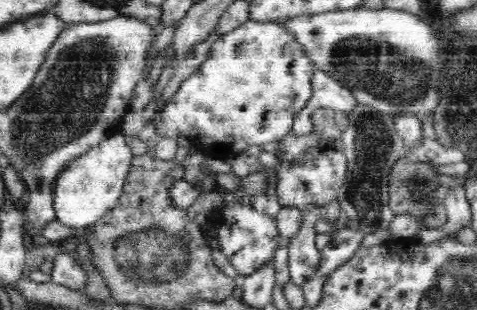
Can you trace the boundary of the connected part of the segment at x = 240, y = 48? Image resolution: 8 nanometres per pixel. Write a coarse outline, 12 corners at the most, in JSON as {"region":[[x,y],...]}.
{"region":[[278,22],[212,46],[152,123],[229,159],[292,132],[316,67]]}

